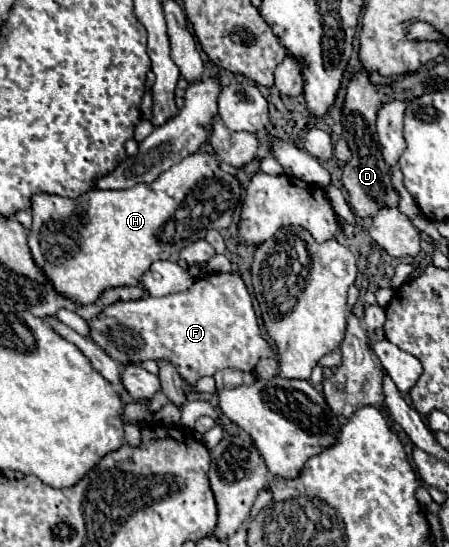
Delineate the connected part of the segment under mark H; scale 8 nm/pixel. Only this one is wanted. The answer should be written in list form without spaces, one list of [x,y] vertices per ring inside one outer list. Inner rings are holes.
[[[196,152],[184,158],[180,164],[162,172],[148,188],[130,190],[88,190],[78,198],[62,198],[54,194],[34,194],[32,196],[32,228],[28,234],[28,246],[32,260],[40,272],[50,280],[54,290],[72,300],[74,304],[92,304],[102,292],[118,286],[140,284],[142,274],[150,268],[154,260],[170,260],[174,238],[176,254],[188,244],[206,236],[208,230],[222,230],[232,224],[234,210],[240,204],[240,184],[234,176],[226,174],[218,166],[214,154]],[[182,206],[182,218],[174,218],[176,210]]]

